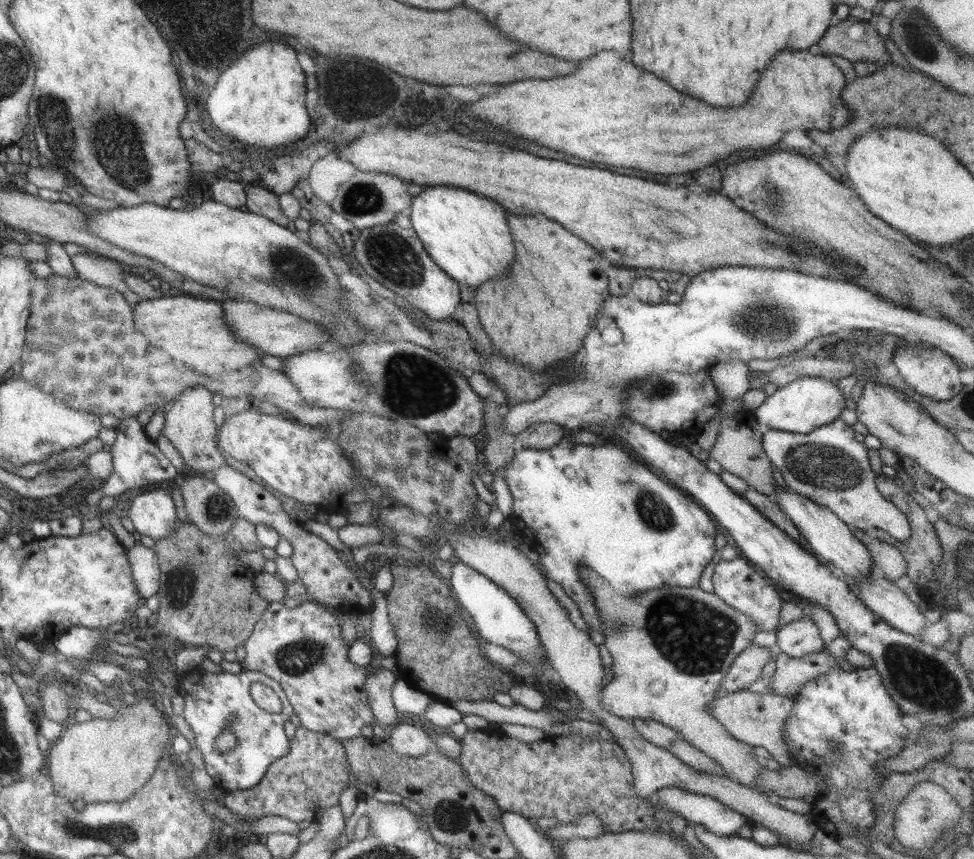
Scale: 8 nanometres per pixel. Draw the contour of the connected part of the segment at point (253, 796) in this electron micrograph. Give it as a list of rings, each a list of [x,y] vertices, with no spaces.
[[[300,724],[290,738],[287,754],[271,762],[254,787],[227,792],[221,804],[247,819],[275,815],[296,823],[316,821],[326,808],[338,804],[341,791],[354,782],[345,755],[339,740]]]

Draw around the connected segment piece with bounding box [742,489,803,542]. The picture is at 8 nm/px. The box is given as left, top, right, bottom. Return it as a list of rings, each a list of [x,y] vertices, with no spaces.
[[[747,489],[742,495],[747,502],[757,509],[767,520],[779,528],[786,537],[793,539],[796,542],[801,542],[802,537],[799,535],[797,528],[792,522],[781,512],[778,504],[771,500],[770,496],[761,494],[753,489]]]

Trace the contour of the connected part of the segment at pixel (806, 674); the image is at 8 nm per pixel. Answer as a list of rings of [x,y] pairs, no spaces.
[[[827,648],[819,652],[811,652],[801,658],[791,658],[780,652],[775,657],[775,673],[771,676],[771,692],[782,697],[792,698],[803,683],[826,674],[833,668],[839,668],[837,660],[829,656]]]

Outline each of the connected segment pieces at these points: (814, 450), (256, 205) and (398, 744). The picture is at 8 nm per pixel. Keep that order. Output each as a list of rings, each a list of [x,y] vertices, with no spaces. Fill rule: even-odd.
[[[833,420],[807,434],[769,430],[762,434],[762,450],[781,474],[786,488],[827,507],[844,524],[868,533],[880,531],[897,541],[910,536],[905,513],[877,490],[876,474],[868,462],[867,447],[853,437],[851,425]]]
[[[256,183],[245,184],[245,208],[253,214],[260,214],[272,220],[275,224],[291,227],[289,218],[285,216],[278,203],[278,196],[269,190],[260,188]]]
[[[397,722],[389,732],[389,744],[399,755],[417,757],[433,749],[433,736],[415,725]]]

